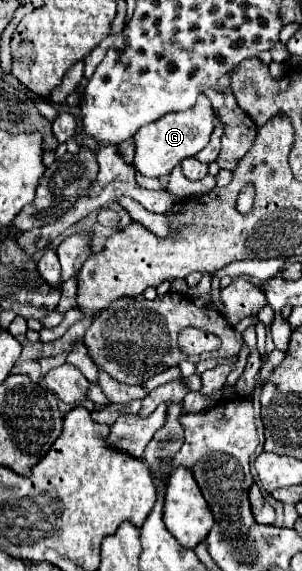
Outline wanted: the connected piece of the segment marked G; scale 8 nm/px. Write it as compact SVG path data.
M200 95L190 109L180 111L180 113L168 113L160 117L158 121L140 127L134 133L136 153L134 153L132 165L136 167L138 173L146 177L168 175L176 163L180 163L186 157L194 157L200 149L208 145L210 135L214 131L214 123L216 123L216 117L214 117L212 105L204 95Z

